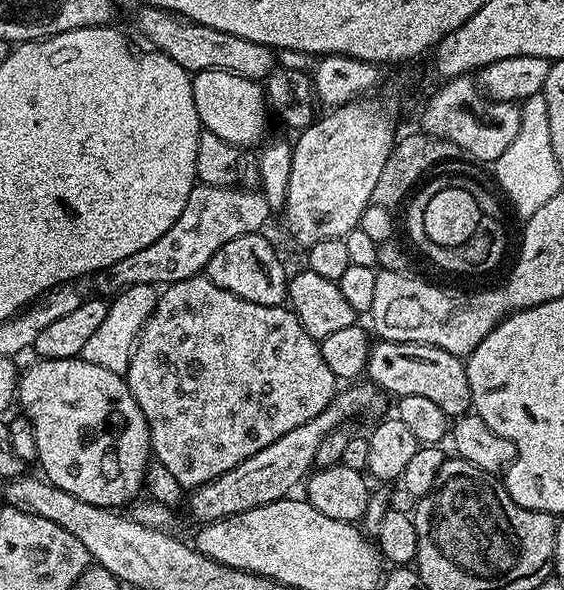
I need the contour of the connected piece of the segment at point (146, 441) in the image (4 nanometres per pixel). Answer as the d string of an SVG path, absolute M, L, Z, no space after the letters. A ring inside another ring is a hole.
M83 358L37 359L35 363L25 372L23 369L19 373L16 400L24 407L23 419L27 420L32 428L36 443L36 460L38 465L40 464L39 471L43 479L66 490L66 494L74 494L74 498L90 502L99 508L120 510L123 509L123 504L131 505L145 487L144 475L153 450L148 423L134 394L130 394L127 379L114 374L114 370L94 366L94 362L86 362Z

